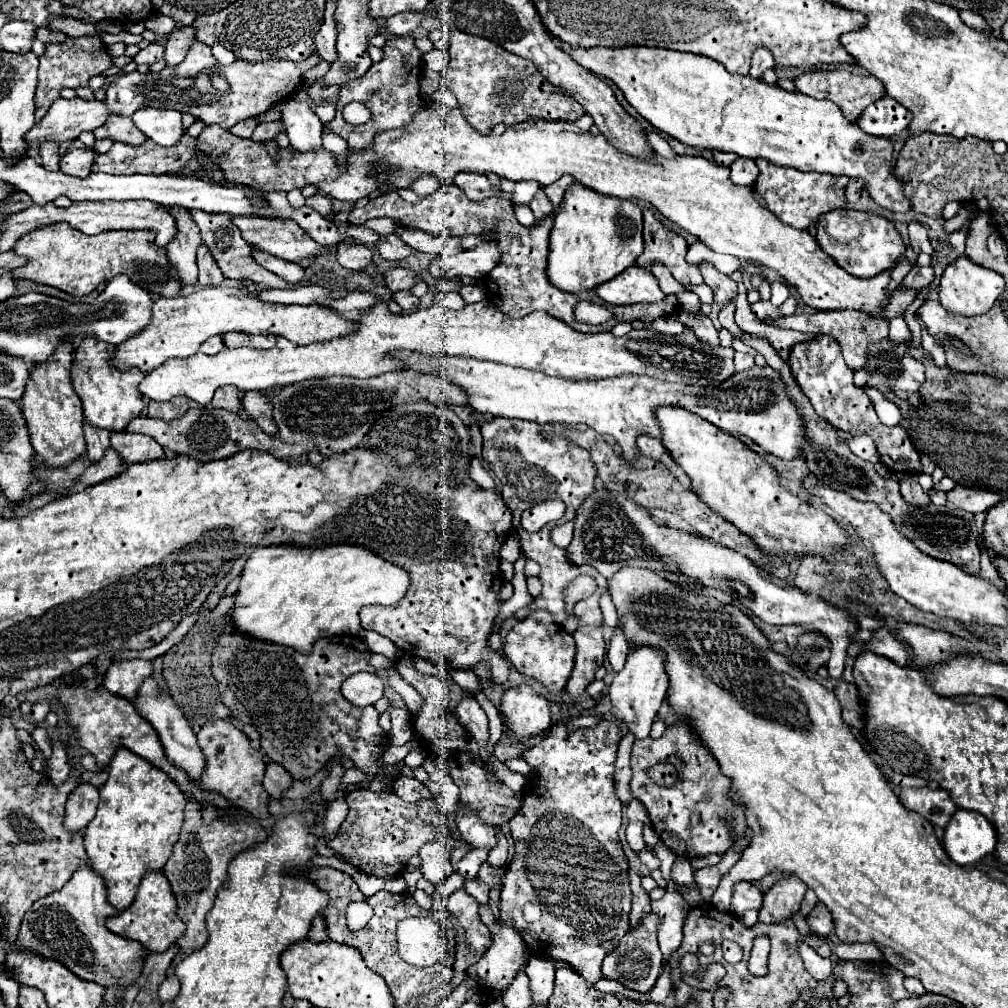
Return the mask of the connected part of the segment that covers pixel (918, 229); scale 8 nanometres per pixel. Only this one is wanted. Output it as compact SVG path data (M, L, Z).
M910 223L908 225L908 231L910 231L910 247L914 249L914 253L934 255L934 247L930 243L930 237L928 237L928 231L926 231L924 225Z

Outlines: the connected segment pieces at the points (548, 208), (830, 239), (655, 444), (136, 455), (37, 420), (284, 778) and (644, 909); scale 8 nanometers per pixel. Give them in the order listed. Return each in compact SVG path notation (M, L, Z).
M538 191L538 195L532 199L530 209L534 211L534 217L536 217L536 219L544 219L544 217L548 217L548 215L554 211L552 203L546 199L546 195L544 195L542 191Z
M836 209L820 215L816 221L816 241L824 253L828 253L842 269L854 277L874 277L890 269L906 249L890 219L852 209Z
M642 435L638 437L638 451L642 457L650 457L654 461L660 461L662 455L666 453L664 451L664 445L660 443L660 439L654 439L650 435Z
M112 433L110 435L110 443L116 449L116 453L120 455L120 459L128 463L144 463L144 461L152 461L152 459L166 459L166 451L164 447L160 447L160 443L156 443L152 437L146 437L142 433Z
M68 341L60 343L52 353L52 359L46 363L34 365L28 387L22 397L22 415L28 423L30 443L34 451L40 455L44 467L64 467L70 465L74 459L80 459L86 453L86 441L82 435L82 401L76 395L70 379L72 369L72 345Z
M268 759L266 761L266 775L264 775L264 789L268 791L268 795L274 799L280 799L282 791L286 787L290 787L290 783L292 783L292 777L288 775L288 771L282 765Z
M630 869L628 875L630 875L632 895L634 895L634 899L632 899L632 911L630 911L630 925L636 927L636 925L640 923L640 919L650 911L650 897L648 897L648 893L644 891L644 887L642 887L642 883L640 883L638 871Z

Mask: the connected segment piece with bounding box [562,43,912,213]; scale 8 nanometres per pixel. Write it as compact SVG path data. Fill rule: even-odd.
M562 43L564 51L572 55L576 63L590 69L596 75L612 79L622 93L626 95L628 103L656 129L662 133L678 139L684 145L700 147L700 149L712 149L712 151L730 151L740 157L750 159L766 159L774 165L792 167L798 171L816 171L816 173L828 173L828 175L846 175L848 179L862 179L864 191L870 193L870 197L884 209L890 209L894 213L898 211L910 211L912 203L904 195L904 181L896 177L892 171L892 151L894 145L888 137L872 137L852 121L848 121L840 107L832 101L820 101L806 97L804 93L790 93L780 87L766 85L764 81L752 79L752 77L740 77L732 75L724 69L722 63L716 63L714 59L700 57L694 53L680 53L670 49L658 49L658 47L620 47L620 49L606 49L606 47L592 47L592 49L580 49L570 47L568 43Z

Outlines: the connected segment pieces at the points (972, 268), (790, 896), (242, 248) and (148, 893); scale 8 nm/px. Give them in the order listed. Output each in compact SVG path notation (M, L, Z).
M962 255L956 261L952 261L942 273L940 303L944 305L944 309L958 315L982 315L994 305L994 301L1002 291L1004 291L1004 277L1000 273L980 267L966 255Z
M784 875L766 895L760 909L760 921L774 923L788 919L794 911L800 909L806 887L796 879L796 875Z
M192 209L192 211L188 211L188 213L192 215L192 221L200 227L200 237L202 237L202 241L208 245L212 257L216 259L216 263L220 265L220 269L222 269L222 273L224 273L226 277L230 277L230 279L242 279L242 277L246 277L246 279L252 279L254 283L262 283L262 285L272 287L272 289L297 289L301 286L309 285L305 281L300 281L296 284L286 283L286 281L282 281L278 275L272 275L272 271L260 267L260 265L250 257L250 245L242 239L238 227L232 223L232 219L230 219L228 213L216 215L216 213L206 213L206 211L196 211L196 209Z
M148 871L138 887L136 899L130 907L118 911L118 915L106 919L106 927L112 933L140 941L148 951L166 951L184 933L184 923L176 915L176 901L170 891L168 879L162 871Z

